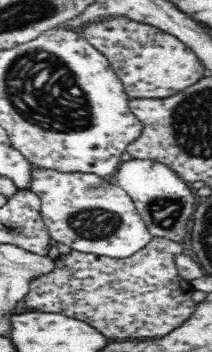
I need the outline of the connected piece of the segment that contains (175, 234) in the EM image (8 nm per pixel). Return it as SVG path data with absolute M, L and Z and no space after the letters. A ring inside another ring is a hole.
M150 159L123 161L116 171L117 185L121 186L141 214L152 237L164 237L175 243L183 243L189 237L189 221L195 211L195 190L166 165Z

